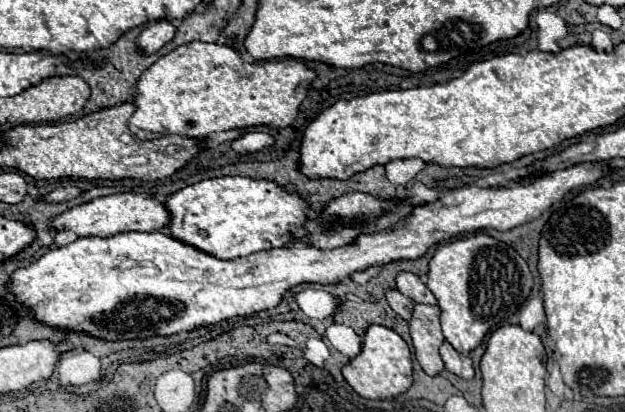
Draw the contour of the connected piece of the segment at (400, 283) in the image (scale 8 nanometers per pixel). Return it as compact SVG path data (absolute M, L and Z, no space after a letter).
M400 272L396 276L396 288L408 296L410 300L418 302L418 304L436 304L434 294L428 290L428 286L424 282L420 282L420 278L412 272Z

